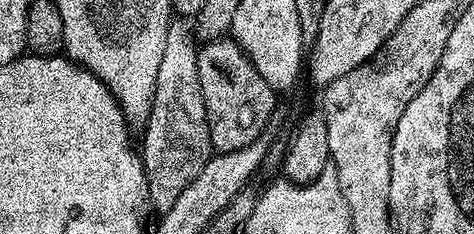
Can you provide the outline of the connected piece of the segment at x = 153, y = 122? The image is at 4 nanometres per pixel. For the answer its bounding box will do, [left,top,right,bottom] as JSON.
[141,17,213,214]

